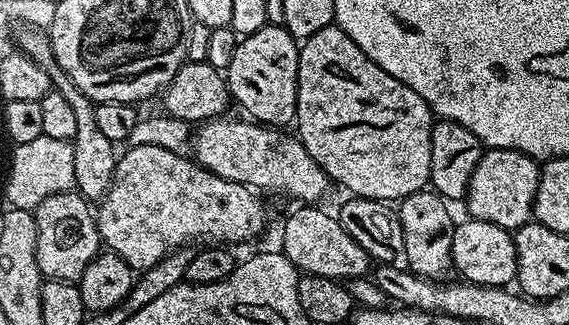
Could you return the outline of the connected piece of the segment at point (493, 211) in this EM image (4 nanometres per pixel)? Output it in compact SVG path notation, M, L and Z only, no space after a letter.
M486 149L468 183L464 198L464 206L470 212L467 214L476 221L496 223L496 227L519 229L531 220L534 211L539 168L533 157L515 149Z

